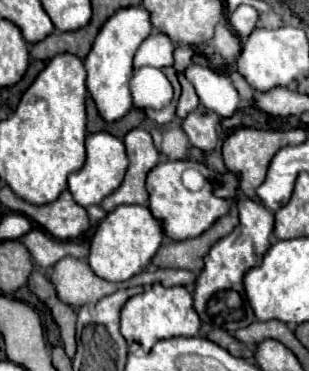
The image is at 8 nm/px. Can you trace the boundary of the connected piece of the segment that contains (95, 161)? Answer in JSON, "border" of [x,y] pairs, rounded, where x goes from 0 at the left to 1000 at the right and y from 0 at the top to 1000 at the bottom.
{"border":[[[350,356],[285,361],[278,367],[278,437],[246,469],[220,480],[220,512],[233,518],[239,539],[272,561],[298,550],[324,550],[330,534],[343,534],[388,501],[408,469],[408,453],[414,453],[414,420],[408,420],[395,377],[382,377],[375,367]]]}

